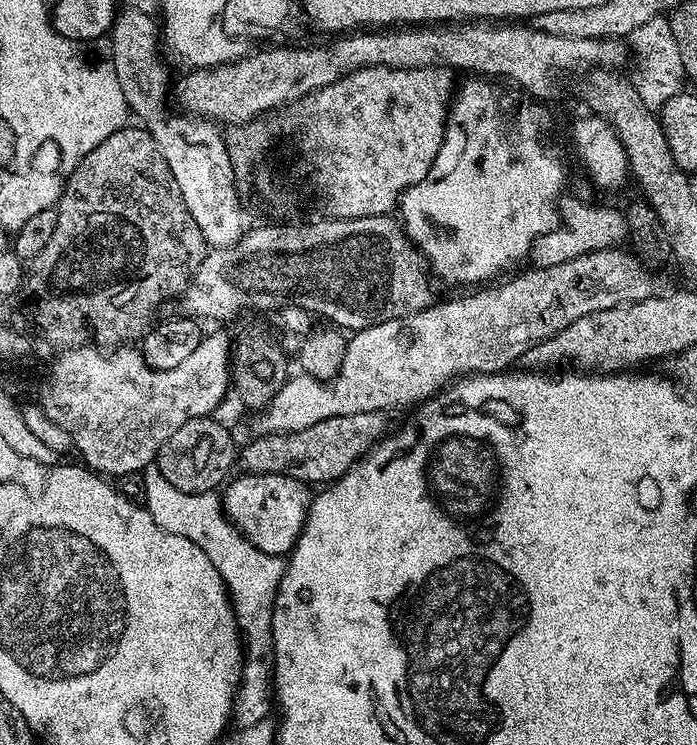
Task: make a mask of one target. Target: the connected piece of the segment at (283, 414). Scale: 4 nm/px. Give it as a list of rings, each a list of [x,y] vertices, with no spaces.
[[[623,247],[607,248],[606,250],[598,250],[597,252],[587,252],[578,258],[570,258],[570,262],[558,262],[554,266],[546,266],[545,268],[529,267],[529,272],[524,272],[521,276],[516,276],[513,280],[508,280],[505,284],[497,283],[495,286],[484,286],[479,290],[472,290],[469,296],[460,296],[457,300],[444,300],[433,302],[428,307],[422,309],[421,312],[414,314],[406,314],[402,318],[394,318],[390,322],[382,322],[378,326],[370,326],[363,328],[360,332],[351,333],[350,339],[344,346],[344,357],[342,358],[342,366],[338,370],[338,374],[332,380],[323,382],[316,380],[313,376],[303,374],[293,375],[284,381],[284,384],[274,394],[273,400],[269,402],[268,407],[263,410],[260,424],[265,433],[271,432],[297,432],[298,430],[306,430],[306,426],[314,426],[314,422],[322,422],[326,418],[334,418],[335,416],[345,416],[346,414],[366,414],[367,412],[388,412],[392,408],[404,408],[407,404],[411,406],[419,405],[421,402],[428,400],[431,396],[436,395],[445,386],[453,383],[454,378],[463,377],[465,374],[499,374],[505,370],[511,369],[512,364],[519,356],[524,356],[528,352],[528,348],[524,344],[536,344],[539,340],[544,342],[551,341],[554,334],[558,334],[558,330],[566,330],[566,326],[570,326],[570,322],[578,322],[578,318],[586,318],[588,314],[595,312],[605,312],[611,308],[621,308],[624,304],[637,304],[643,300],[649,300],[651,296],[657,295],[656,280],[651,276],[649,269],[640,263],[639,257],[631,251],[625,250]]]

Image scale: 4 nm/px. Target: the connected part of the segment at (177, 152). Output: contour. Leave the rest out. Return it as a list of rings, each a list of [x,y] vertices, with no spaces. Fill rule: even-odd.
[[[169,114],[164,120],[162,158],[166,158],[166,166],[170,166],[170,174],[174,174],[178,190],[182,190],[182,202],[186,202],[190,218],[198,222],[205,245],[212,248],[232,247],[246,231],[246,224],[241,219],[244,208],[236,193],[238,179],[231,166],[225,137],[219,130],[213,121],[188,114]]]

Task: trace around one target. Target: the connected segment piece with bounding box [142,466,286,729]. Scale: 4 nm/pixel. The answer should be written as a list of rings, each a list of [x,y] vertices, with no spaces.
[[[149,466],[142,473],[144,479],[143,507],[148,509],[150,518],[164,532],[185,536],[210,558],[214,564],[214,570],[224,580],[224,586],[228,589],[228,599],[232,602],[232,609],[236,615],[236,624],[240,627],[240,634],[244,646],[244,669],[240,675],[240,689],[236,691],[234,705],[234,724],[237,729],[254,726],[254,722],[262,722],[269,719],[274,708],[274,689],[272,686],[272,611],[276,605],[276,591],[280,589],[280,583],[284,577],[286,560],[283,556],[266,554],[258,550],[240,533],[239,530],[228,521],[224,515],[224,506],[221,497],[215,491],[206,493],[183,493],[172,486],[158,471],[155,466]]]

